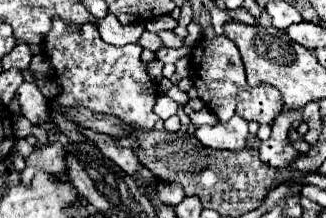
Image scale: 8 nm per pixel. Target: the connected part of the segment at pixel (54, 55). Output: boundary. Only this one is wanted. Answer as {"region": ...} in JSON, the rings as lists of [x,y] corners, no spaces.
{"region":[[[60,18],[53,19],[51,32],[43,42],[43,56],[51,62],[53,78],[61,88],[59,96],[53,98],[57,102],[57,108],[51,108],[51,122],[57,124],[69,140],[85,140],[97,148],[97,144],[81,132],[83,128],[77,122],[71,122],[61,110],[65,106],[87,106],[97,114],[117,116],[123,120],[127,134],[113,138],[115,144],[131,148],[137,154],[137,132],[151,130],[159,120],[159,116],[153,112],[159,84],[147,74],[147,66],[141,60],[141,52],[143,48],[139,44],[111,46],[103,42],[99,36],[99,26],[93,22],[64,24]]]}

